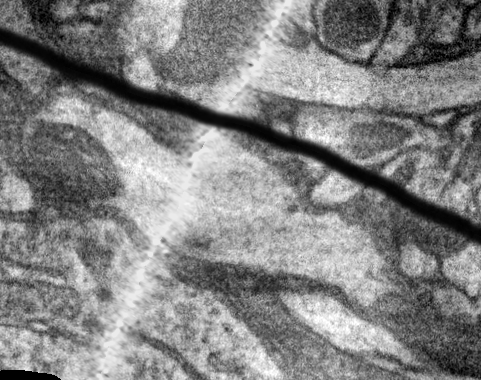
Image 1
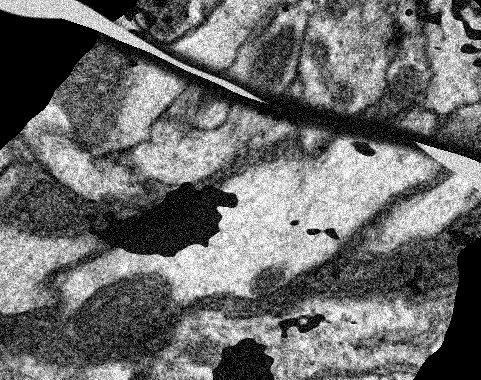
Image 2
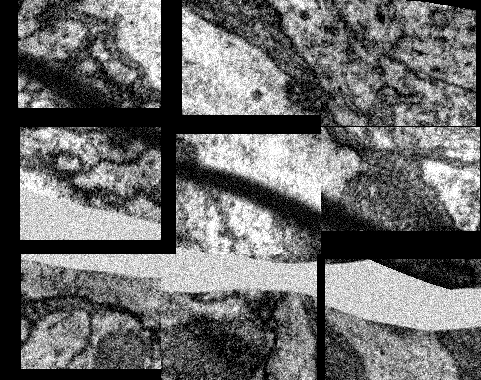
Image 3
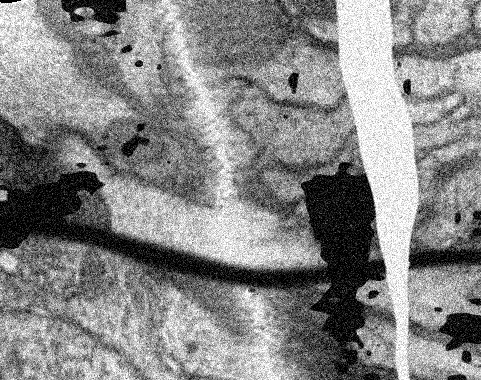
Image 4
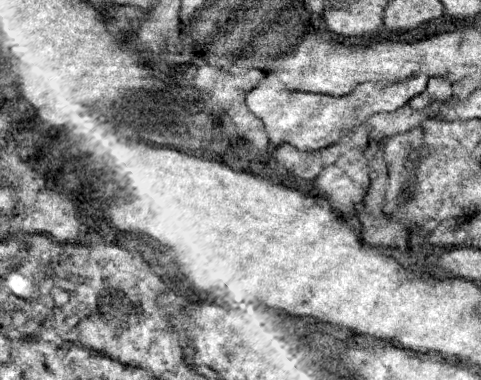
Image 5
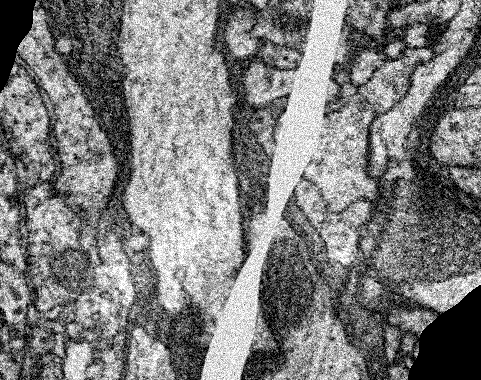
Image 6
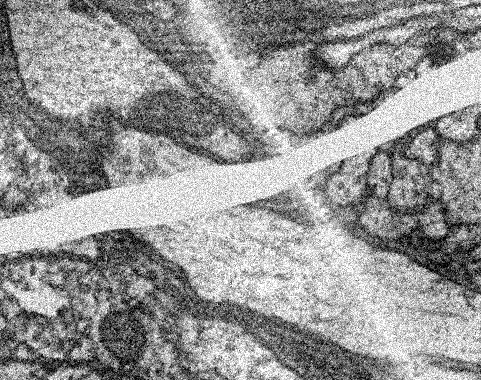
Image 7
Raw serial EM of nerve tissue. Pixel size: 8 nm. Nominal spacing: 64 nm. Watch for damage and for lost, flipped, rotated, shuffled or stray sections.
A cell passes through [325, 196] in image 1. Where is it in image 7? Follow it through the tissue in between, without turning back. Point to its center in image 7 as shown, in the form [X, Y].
[348, 187]

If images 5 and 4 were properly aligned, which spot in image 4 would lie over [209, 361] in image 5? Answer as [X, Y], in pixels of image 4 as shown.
[171, 350]

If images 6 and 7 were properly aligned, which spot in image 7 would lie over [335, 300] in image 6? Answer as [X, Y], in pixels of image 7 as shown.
[168, 70]

